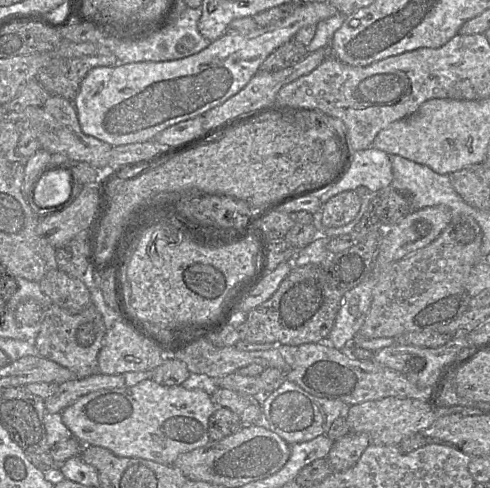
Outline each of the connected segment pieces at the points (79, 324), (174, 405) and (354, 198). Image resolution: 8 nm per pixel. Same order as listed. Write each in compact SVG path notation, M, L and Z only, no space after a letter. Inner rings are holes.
M52 303L43 311L40 330L34 340L38 355L72 371L78 379L97 373L98 354L106 333L103 319L91 304L78 313L69 313Z
M146 379L130 387L91 392L66 407L62 421L84 445L100 446L120 457L173 465L182 454L209 441L209 419L218 407L211 397L214 382L166 386Z
M354 190L343 191L328 199L319 210L319 220L325 228L350 223L358 214L361 198Z

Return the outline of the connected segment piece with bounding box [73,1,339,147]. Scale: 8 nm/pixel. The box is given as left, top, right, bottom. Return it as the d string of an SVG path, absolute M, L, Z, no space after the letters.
M307 2L292 15L247 36L224 34L189 57L143 61L91 69L73 101L81 130L113 146L153 140L162 130L203 115L243 89L264 60L303 27L317 25L339 11L326 2Z

